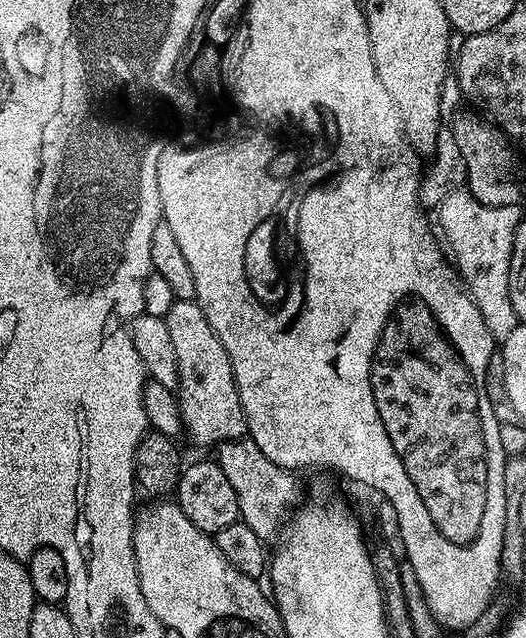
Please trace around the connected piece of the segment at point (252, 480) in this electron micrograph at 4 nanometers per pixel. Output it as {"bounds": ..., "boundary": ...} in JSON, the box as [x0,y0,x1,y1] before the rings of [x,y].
{"bounds":[217,436,300,539],"boundary":[[[249,436],[233,442],[220,442],[217,453],[219,467],[225,472],[229,484],[233,484],[233,492],[237,492],[241,521],[249,524],[259,538],[274,539],[300,501],[299,482],[295,479],[298,477],[292,471],[273,464],[273,460],[269,460],[269,456],[265,456],[265,452],[261,452],[261,448],[257,448]]]}

